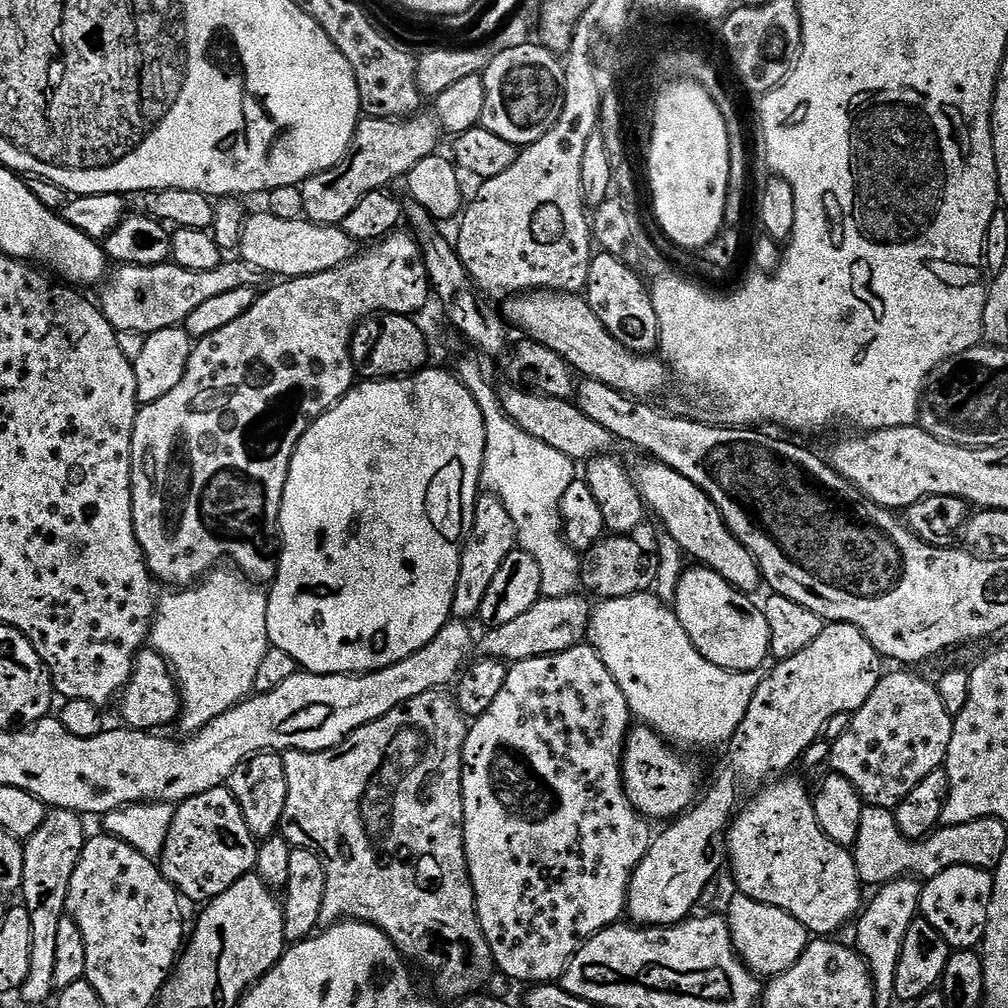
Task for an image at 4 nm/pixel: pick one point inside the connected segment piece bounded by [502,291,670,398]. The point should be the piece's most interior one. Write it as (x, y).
(563, 322)

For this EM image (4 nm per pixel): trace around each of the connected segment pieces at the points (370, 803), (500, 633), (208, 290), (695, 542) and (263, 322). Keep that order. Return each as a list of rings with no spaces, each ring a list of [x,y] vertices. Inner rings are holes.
[[[437,690],[435,692],[427,692],[426,694],[418,694],[418,698],[410,698],[410,702],[406,702],[402,706],[398,706],[394,710],[390,710],[390,714],[386,714],[382,718],[378,718],[374,722],[370,722],[366,726],[362,726],[358,730],[351,732],[343,742],[333,748],[327,748],[321,752],[285,752],[284,769],[286,770],[286,810],[282,810],[282,822],[280,823],[279,835],[288,839],[288,843],[293,848],[301,848],[302,850],[310,850],[322,862],[324,873],[326,874],[326,898],[322,898],[322,914],[320,915],[320,923],[324,926],[331,926],[342,920],[360,920],[364,924],[374,924],[382,929],[390,938],[390,942],[394,942],[394,946],[404,955],[405,960],[411,962],[417,969],[425,968],[432,975],[432,984],[436,987],[435,995],[437,997],[445,996],[448,1000],[459,1002],[473,994],[479,993],[480,988],[494,973],[494,965],[492,955],[490,954],[490,946],[486,942],[486,938],[482,934],[482,926],[478,922],[478,914],[476,913],[476,895],[472,889],[472,879],[468,873],[468,859],[464,853],[464,799],[462,798],[462,770],[464,769],[464,739],[468,737],[469,725],[466,718],[460,712],[460,707],[456,705],[455,699],[451,695],[447,696],[447,691]]]
[[[580,594],[544,596],[538,602],[534,602],[534,606],[526,610],[526,614],[506,622],[506,626],[488,628],[481,640],[479,637],[479,655],[493,660],[515,662],[565,652],[585,639],[592,610],[593,605],[587,604]]]
[[[239,258],[225,259],[214,270],[186,270],[171,262],[158,266],[122,264],[115,270],[99,289],[98,307],[117,332],[134,330],[145,334],[183,325],[202,302],[210,302],[210,298],[229,290],[256,288],[266,280],[265,273]]]
[[[647,463],[634,468],[636,489],[640,491],[640,497],[643,498],[647,511],[651,515],[653,512],[664,523],[664,528],[672,535],[673,542],[686,555],[693,556],[696,559],[693,561],[697,565],[722,574],[722,578],[726,578],[730,586],[734,586],[742,593],[755,593],[755,588],[761,587],[762,584],[758,562],[754,554],[750,554],[750,550],[746,550],[746,546],[742,546],[742,542],[734,538],[718,506],[714,506],[712,499],[698,486],[694,486],[690,478],[682,478],[682,474],[670,470],[670,466],[665,464]]]
[[[397,230],[383,240],[373,243],[365,252],[368,252],[365,256],[357,254],[346,263],[339,264],[334,270],[326,270],[322,274],[284,278],[276,282],[280,284],[274,285],[269,292],[261,291],[254,306],[250,306],[250,310],[246,310],[242,318],[234,318],[234,322],[222,326],[222,330],[214,330],[214,334],[206,334],[193,343],[186,374],[182,374],[182,382],[178,382],[178,386],[174,386],[174,390],[170,390],[166,398],[158,398],[158,402],[145,404],[137,411],[132,435],[132,521],[140,549],[144,551],[144,563],[159,583],[161,580],[164,584],[172,584],[168,586],[191,586],[213,571],[223,561],[220,560],[223,556],[233,560],[237,564],[233,565],[243,575],[261,586],[271,585],[275,580],[280,503],[290,470],[290,458],[309,426],[323,412],[330,411],[354,387],[354,381],[358,376],[352,363],[352,336],[356,333],[356,325],[361,320],[375,317],[377,314],[412,316],[419,308],[427,306],[428,296],[430,300],[426,266],[420,256],[420,243],[415,236],[407,231]]]

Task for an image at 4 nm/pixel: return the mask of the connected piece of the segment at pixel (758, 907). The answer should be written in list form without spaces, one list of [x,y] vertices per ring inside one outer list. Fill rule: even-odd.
[[[739,892],[733,896],[724,917],[728,923],[732,945],[740,959],[758,978],[771,978],[784,973],[808,948],[808,929],[773,904],[760,903]]]

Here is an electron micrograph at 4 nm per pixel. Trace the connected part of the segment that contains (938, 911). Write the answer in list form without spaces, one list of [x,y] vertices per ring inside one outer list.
[[[954,866],[950,870],[942,870],[942,874],[923,885],[919,915],[928,920],[938,934],[942,934],[949,949],[976,950],[981,947],[992,897],[992,877],[993,873],[986,868]]]

